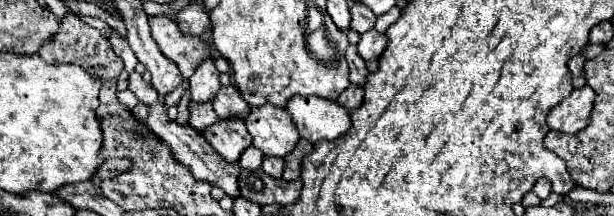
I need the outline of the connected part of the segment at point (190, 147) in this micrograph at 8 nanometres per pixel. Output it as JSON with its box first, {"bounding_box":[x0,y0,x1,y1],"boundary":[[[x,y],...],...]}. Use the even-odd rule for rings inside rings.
{"bounding_box":[109,31,241,199],"boundary":[[[113,31],[111,37],[109,37],[109,43],[111,43],[113,51],[117,53],[117,57],[125,63],[125,71],[129,73],[129,91],[135,93],[135,97],[137,97],[141,103],[149,105],[149,111],[151,111],[151,113],[149,113],[149,119],[147,119],[145,125],[147,125],[159,139],[163,139],[163,141],[169,145],[169,149],[171,149],[173,157],[175,157],[175,161],[179,161],[181,165],[185,165],[185,167],[191,171],[191,175],[193,175],[195,179],[207,181],[207,183],[211,183],[211,185],[215,185],[215,187],[221,187],[221,189],[225,191],[225,195],[229,195],[229,197],[233,197],[233,199],[239,197],[241,193],[239,193],[237,177],[239,177],[241,167],[239,167],[239,165],[227,165],[227,161],[219,161],[219,157],[215,157],[215,153],[211,153],[211,147],[209,147],[209,143],[205,141],[205,137],[199,135],[199,133],[195,133],[195,129],[177,125],[175,121],[169,121],[169,119],[167,119],[167,113],[165,113],[165,109],[163,109],[163,103],[157,101],[159,95],[155,93],[153,85],[147,83],[147,81],[143,81],[143,77],[141,77],[139,73],[135,73],[135,65],[137,65],[139,61],[137,61],[137,57],[135,57],[135,53],[131,51],[131,47],[127,45],[127,41],[125,41],[123,37],[119,37],[119,35]]]}

